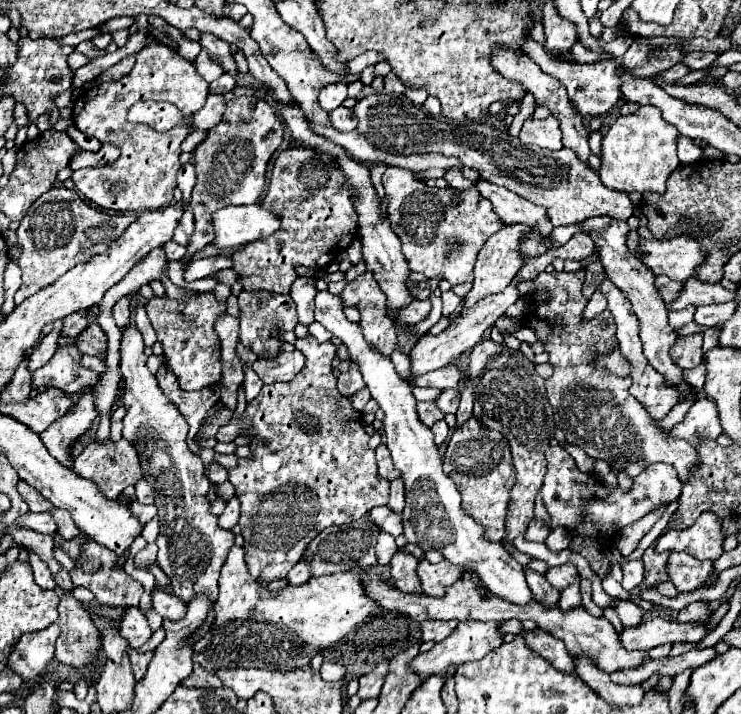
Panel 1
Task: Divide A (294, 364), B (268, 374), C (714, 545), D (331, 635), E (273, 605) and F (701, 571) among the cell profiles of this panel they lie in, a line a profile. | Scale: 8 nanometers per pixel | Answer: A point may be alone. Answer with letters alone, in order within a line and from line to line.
A B
C
D E
F

